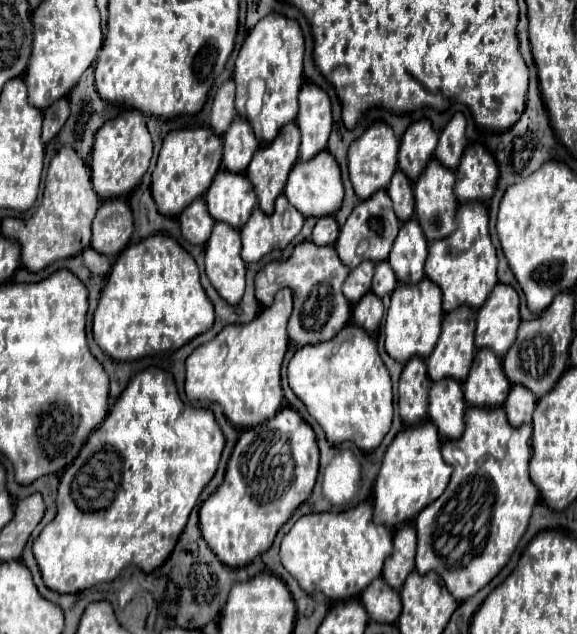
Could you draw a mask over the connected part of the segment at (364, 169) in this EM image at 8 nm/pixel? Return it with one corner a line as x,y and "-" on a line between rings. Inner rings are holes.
374,123
360,139
356,139
350,145
348,169
350,169
350,181
354,185
358,199
368,199
368,195
374,195
376,191
388,187
392,175
396,173
398,145
400,145
400,139
394,135
392,127
388,127
386,123

